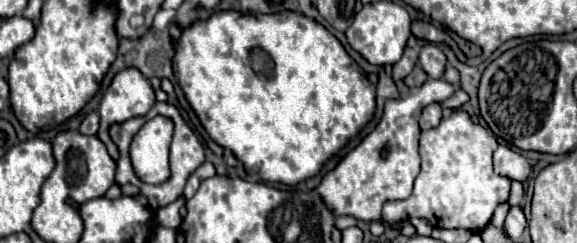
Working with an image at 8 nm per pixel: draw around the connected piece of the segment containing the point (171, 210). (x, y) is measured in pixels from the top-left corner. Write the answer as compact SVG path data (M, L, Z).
M181 195L177 201L161 207L161 209L157 211L157 223L163 225L163 227L169 227L169 223L175 225L175 221L179 223L179 209L185 205L185 201L187 201L187 199Z

